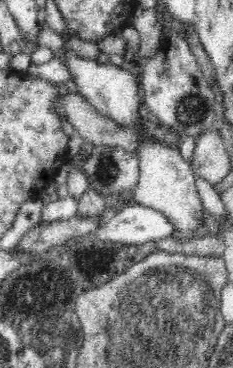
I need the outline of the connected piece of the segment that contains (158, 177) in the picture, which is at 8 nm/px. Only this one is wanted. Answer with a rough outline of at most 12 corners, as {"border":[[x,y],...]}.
{"border":[[142,143],[134,203],[199,236],[202,202],[179,149]]}

